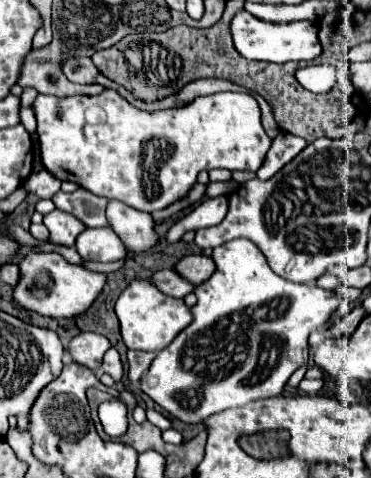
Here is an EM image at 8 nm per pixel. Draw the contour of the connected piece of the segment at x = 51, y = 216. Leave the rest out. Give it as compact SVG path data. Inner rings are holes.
M59 209L47 213L43 217L43 223L51 231L49 243L57 245L57 247L73 247L77 235L87 229L77 217L69 215L69 213L63 213Z

